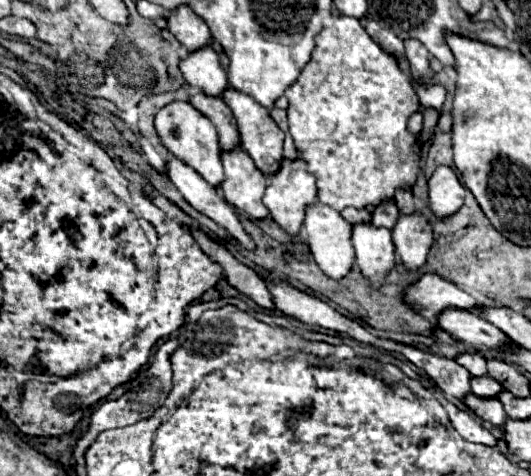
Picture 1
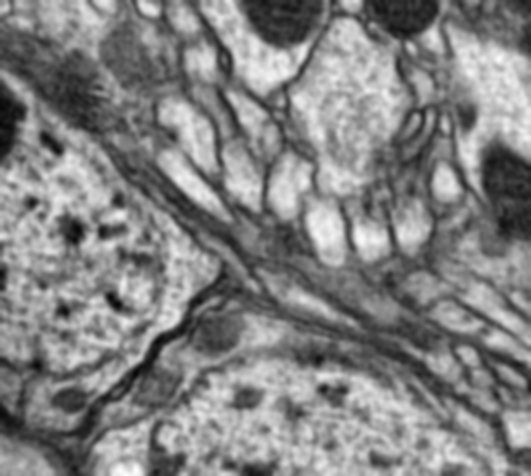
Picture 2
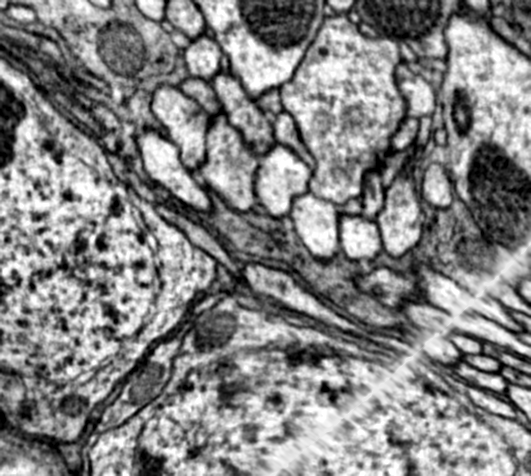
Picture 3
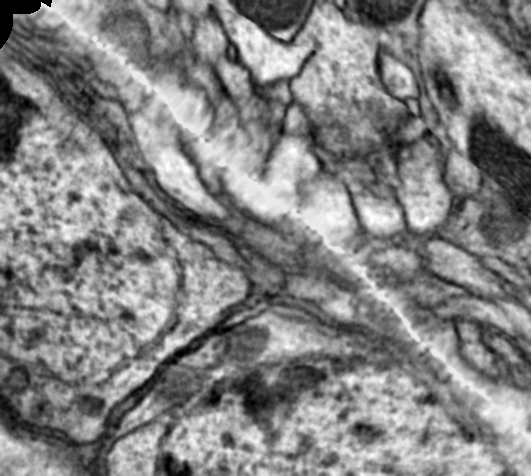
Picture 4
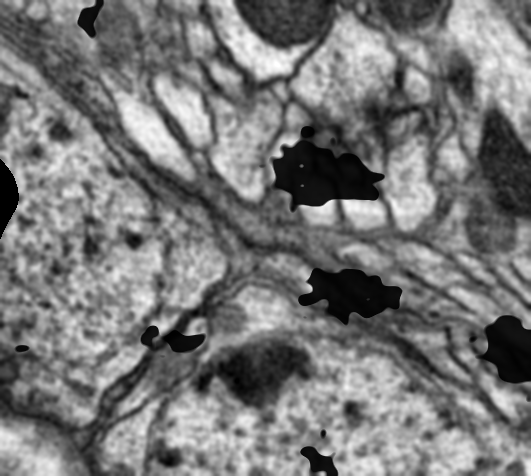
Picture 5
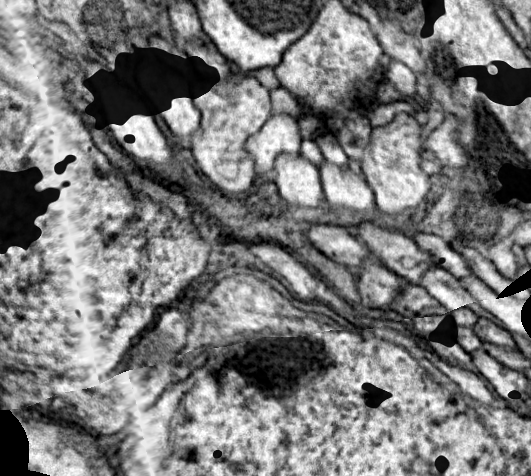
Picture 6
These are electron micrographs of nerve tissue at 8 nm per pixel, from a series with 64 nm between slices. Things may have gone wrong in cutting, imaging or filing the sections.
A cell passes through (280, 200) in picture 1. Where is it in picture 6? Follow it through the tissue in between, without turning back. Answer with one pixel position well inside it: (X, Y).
(281, 134)

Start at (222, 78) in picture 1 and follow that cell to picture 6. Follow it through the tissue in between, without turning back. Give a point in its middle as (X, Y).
(185, 19)

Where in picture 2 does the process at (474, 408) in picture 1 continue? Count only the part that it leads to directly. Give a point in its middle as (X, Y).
(489, 404)

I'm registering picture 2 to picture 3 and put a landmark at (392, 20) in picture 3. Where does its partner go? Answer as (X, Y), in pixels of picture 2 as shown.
(396, 15)

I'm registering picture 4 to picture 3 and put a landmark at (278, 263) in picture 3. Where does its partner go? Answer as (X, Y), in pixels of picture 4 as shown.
(317, 276)

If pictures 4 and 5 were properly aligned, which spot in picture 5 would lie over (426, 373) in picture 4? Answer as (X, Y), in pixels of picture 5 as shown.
(406, 365)

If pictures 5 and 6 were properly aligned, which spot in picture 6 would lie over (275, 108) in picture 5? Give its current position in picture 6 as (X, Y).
(261, 98)

